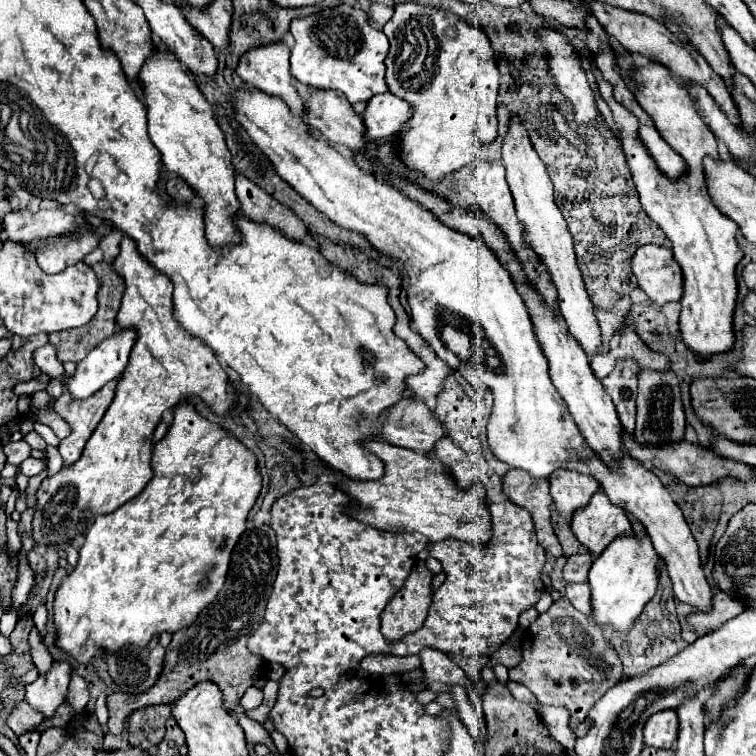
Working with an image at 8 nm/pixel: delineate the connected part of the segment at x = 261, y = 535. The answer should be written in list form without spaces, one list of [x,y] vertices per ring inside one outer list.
[[[265,524],[261,528],[245,530],[231,554],[227,582],[223,586],[223,592],[219,594],[219,600],[207,606],[207,610],[199,614],[199,620],[195,620],[191,628],[173,634],[173,640],[165,654],[165,668],[157,684],[151,690],[137,696],[121,692],[107,696],[109,734],[104,737],[103,750],[118,750],[125,746],[123,720],[131,712],[155,704],[173,704],[197,682],[207,682],[207,680],[217,682],[223,694],[223,702],[227,706],[237,704],[243,698],[245,690],[253,686],[251,678],[259,674],[265,662],[261,656],[253,656],[247,650],[245,642],[249,634],[257,628],[257,622],[261,622],[263,618],[267,598],[273,588],[273,580],[277,576],[277,568],[279,568],[279,558],[277,558],[277,540],[273,528]]]

